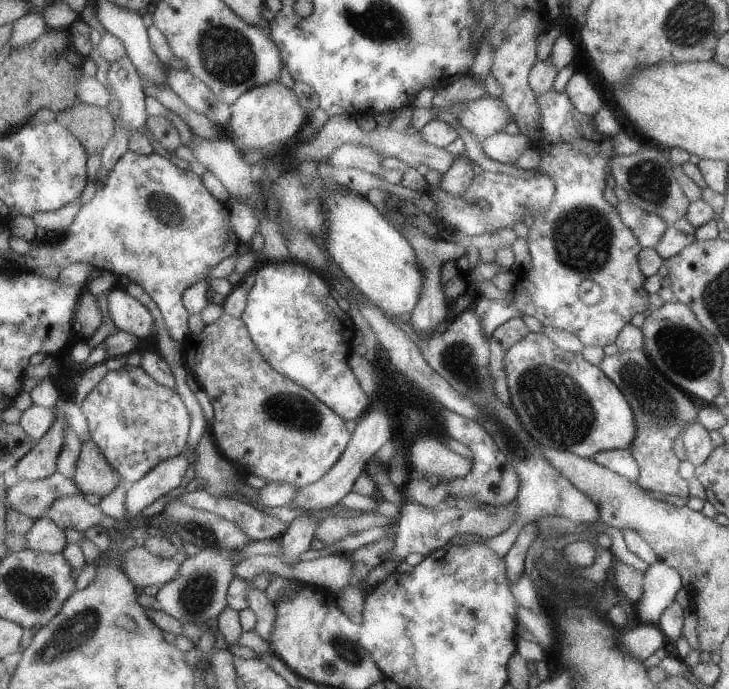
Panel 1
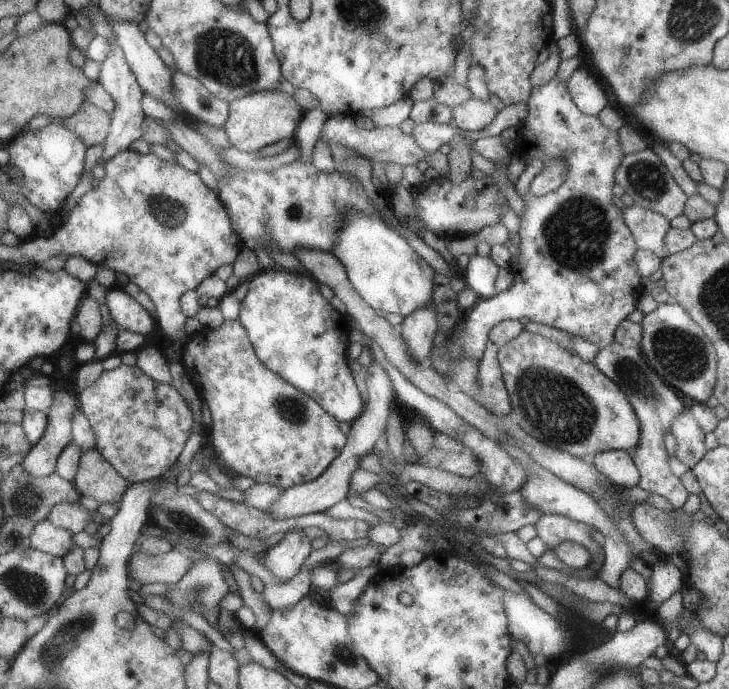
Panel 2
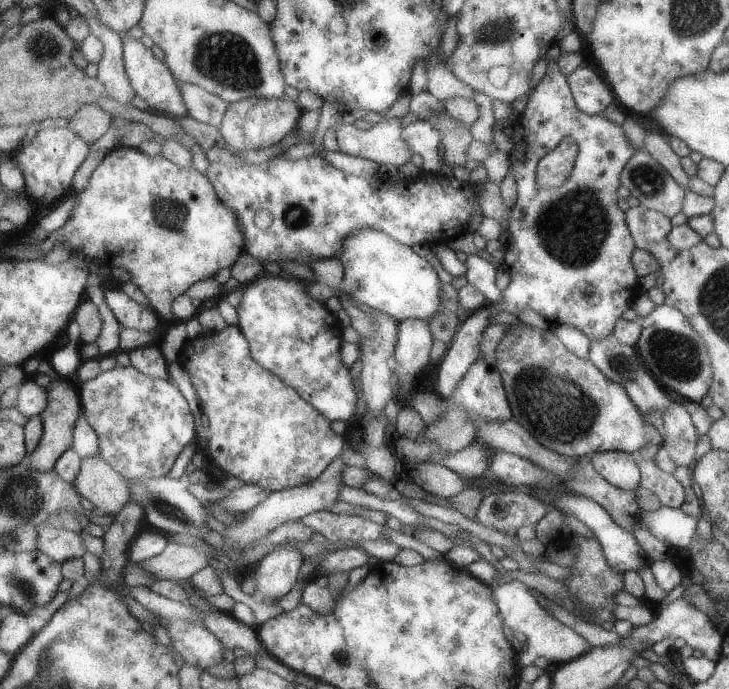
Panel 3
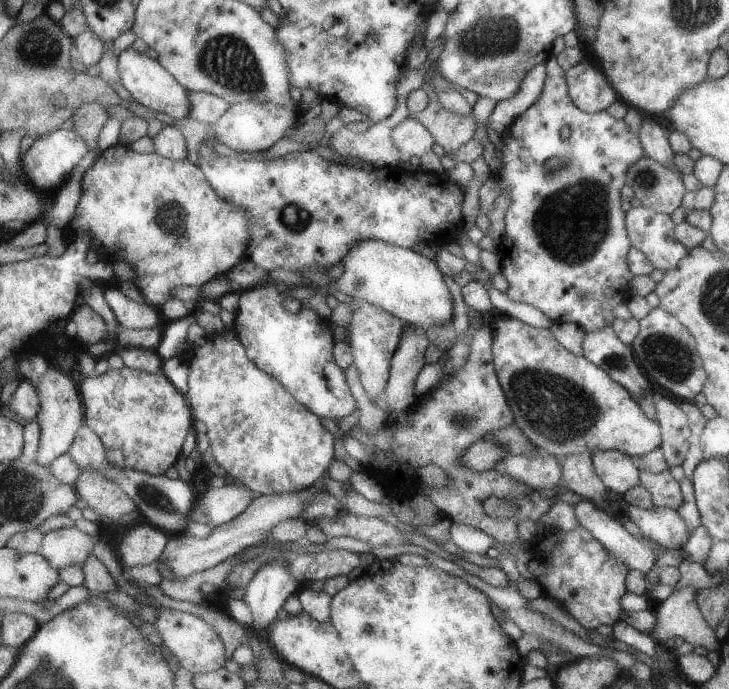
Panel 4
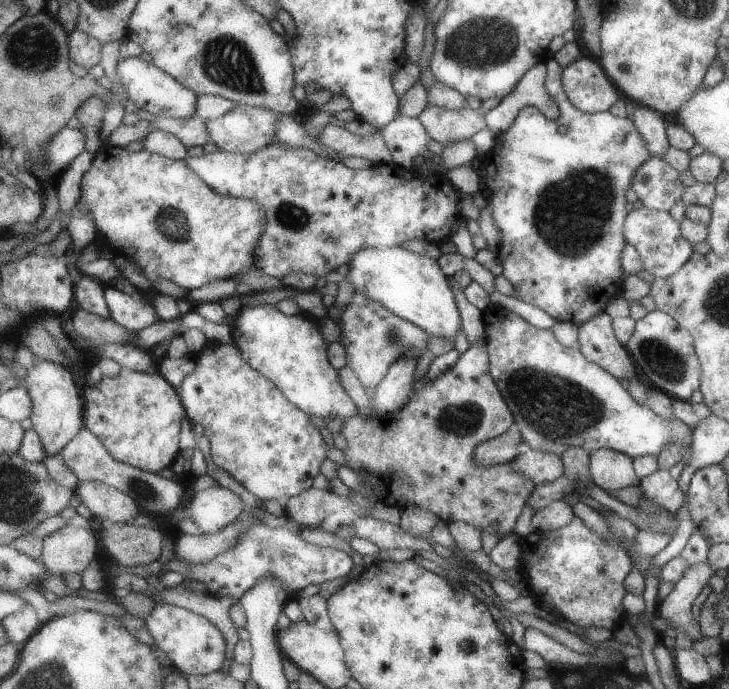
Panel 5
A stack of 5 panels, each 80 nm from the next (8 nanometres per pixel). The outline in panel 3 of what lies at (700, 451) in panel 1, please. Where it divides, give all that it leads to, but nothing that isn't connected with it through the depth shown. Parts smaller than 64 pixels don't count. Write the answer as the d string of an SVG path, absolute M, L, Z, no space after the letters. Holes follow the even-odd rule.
M673 402L662 415L662 420L666 432L666 440L662 446L666 447L677 465L692 466L692 462L696 460L695 452L700 434L686 407Z

